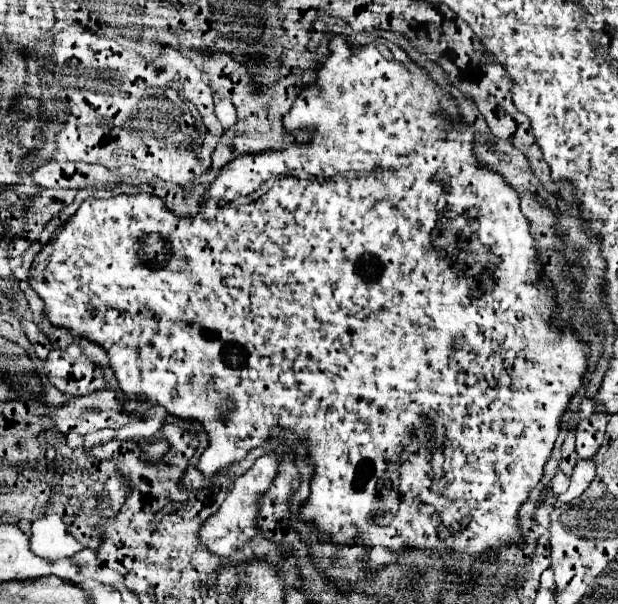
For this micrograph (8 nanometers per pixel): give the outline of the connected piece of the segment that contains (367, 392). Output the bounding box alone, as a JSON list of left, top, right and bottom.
[29,36,589,568]

